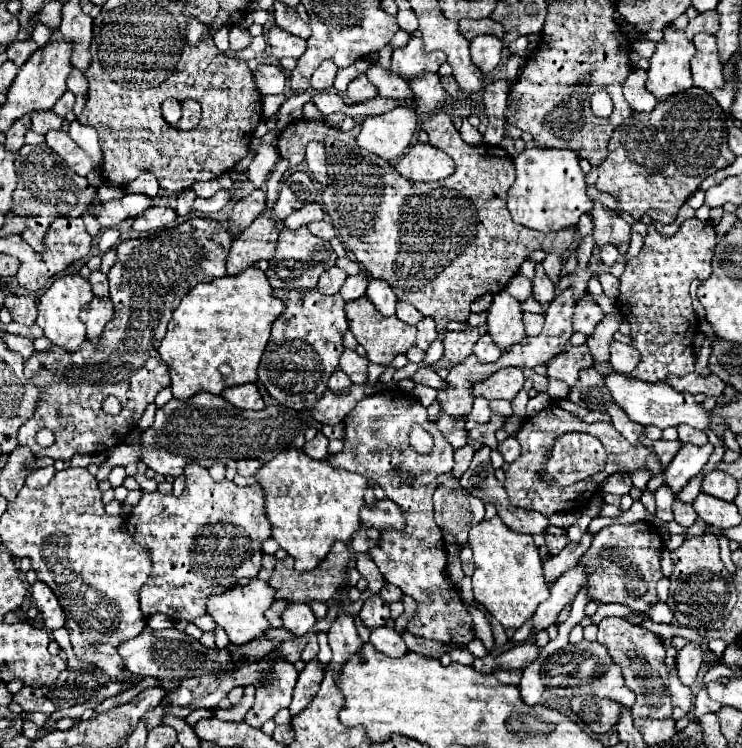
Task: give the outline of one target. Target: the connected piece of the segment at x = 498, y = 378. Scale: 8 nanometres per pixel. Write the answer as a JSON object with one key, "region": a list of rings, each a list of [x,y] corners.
{"region":[[[502,368],[490,374],[486,380],[472,386],[472,396],[484,396],[486,400],[504,398],[512,400],[524,386],[524,374],[520,368]]]}

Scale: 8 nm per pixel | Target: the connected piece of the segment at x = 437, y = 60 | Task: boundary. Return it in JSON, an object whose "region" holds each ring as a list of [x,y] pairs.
{"region":[[[412,36],[404,48],[396,48],[392,54],[390,70],[404,78],[416,78],[426,72],[438,72],[440,64],[446,60],[442,52],[424,52],[422,40]]]}

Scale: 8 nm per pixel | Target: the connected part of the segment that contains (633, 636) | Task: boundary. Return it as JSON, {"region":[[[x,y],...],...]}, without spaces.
{"region":[[[610,616],[598,624],[598,642],[608,648],[612,662],[622,668],[622,678],[624,678],[626,686],[636,694],[636,704],[632,706],[632,716],[634,718],[672,716],[670,690],[664,690],[666,682],[668,682],[664,640],[658,634],[654,634],[638,624],[630,624],[624,618]]]}

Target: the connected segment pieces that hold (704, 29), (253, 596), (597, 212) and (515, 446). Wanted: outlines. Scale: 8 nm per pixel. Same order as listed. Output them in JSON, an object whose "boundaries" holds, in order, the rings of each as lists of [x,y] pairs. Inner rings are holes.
{"boundaries":[[[[702,12],[698,18],[690,20],[686,26],[686,36],[692,40],[698,33],[716,34],[718,32],[718,14],[712,12]]],[[[254,578],[244,586],[236,586],[220,596],[210,598],[210,602],[206,606],[208,606],[208,614],[214,618],[214,622],[226,630],[232,644],[246,644],[254,638],[262,638],[270,630],[270,622],[266,620],[264,612],[272,606],[272,602],[274,602],[272,586],[260,578]]],[[[594,202],[592,208],[592,218],[594,218],[594,240],[598,248],[604,248],[606,244],[610,246],[620,246],[622,242],[630,240],[630,224],[620,218],[620,214],[606,210],[600,202]]],[[[508,436],[508,438],[500,444],[500,452],[502,452],[502,456],[504,456],[506,462],[514,462],[514,460],[518,458],[518,454],[520,454],[520,444],[518,444],[516,436]]]]}

